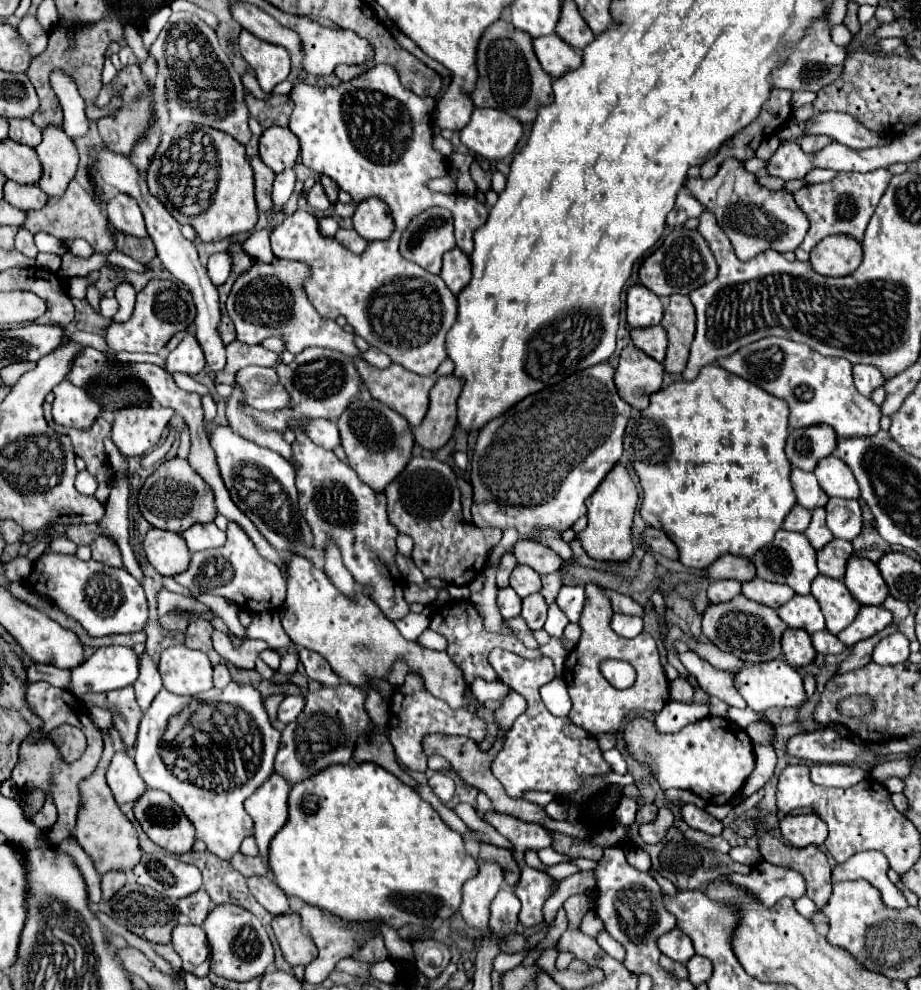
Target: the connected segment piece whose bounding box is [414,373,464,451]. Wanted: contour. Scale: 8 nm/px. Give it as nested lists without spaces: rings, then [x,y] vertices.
[[[454,373],[436,379],[430,391],[430,409],[420,427],[414,429],[414,439],[424,449],[440,449],[456,429],[456,401],[462,391],[460,379]]]

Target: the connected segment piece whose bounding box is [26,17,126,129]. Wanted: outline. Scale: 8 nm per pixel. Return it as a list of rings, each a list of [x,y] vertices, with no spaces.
[[[110,17],[110,19],[104,19],[96,25],[86,25],[86,27],[78,27],[74,33],[68,33],[64,31],[62,27],[56,27],[52,33],[50,33],[50,39],[48,39],[48,49],[32,59],[26,75],[28,79],[32,81],[38,97],[40,97],[40,107],[38,111],[32,115],[32,123],[40,129],[48,127],[48,125],[56,125],[60,127],[60,121],[62,121],[62,107],[50,87],[50,71],[60,67],[64,71],[68,71],[76,83],[78,83],[78,89],[80,89],[80,95],[84,97],[86,105],[92,107],[98,93],[100,93],[100,73],[102,73],[102,65],[104,65],[104,51],[108,47],[110,41],[120,41],[120,45],[126,45],[122,41],[122,23],[116,19],[116,17]]]

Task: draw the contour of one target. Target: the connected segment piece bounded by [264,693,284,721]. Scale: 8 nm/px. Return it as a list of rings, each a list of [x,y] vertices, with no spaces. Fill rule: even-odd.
[[[278,693],[278,695],[270,695],[270,697],[264,699],[264,707],[266,707],[268,715],[270,715],[270,721],[276,721],[276,711],[278,711],[278,705],[282,703],[282,699],[284,699],[282,693]]]

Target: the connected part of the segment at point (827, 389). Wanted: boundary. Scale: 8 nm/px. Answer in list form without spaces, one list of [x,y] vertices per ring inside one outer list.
[[[766,337],[738,349],[730,357],[722,357],[718,365],[762,387],[770,395],[788,401],[792,427],[824,423],[834,427],[840,439],[868,437],[880,431],[880,407],[856,391],[852,381],[852,365],[846,359],[822,357],[804,343],[782,337]]]

